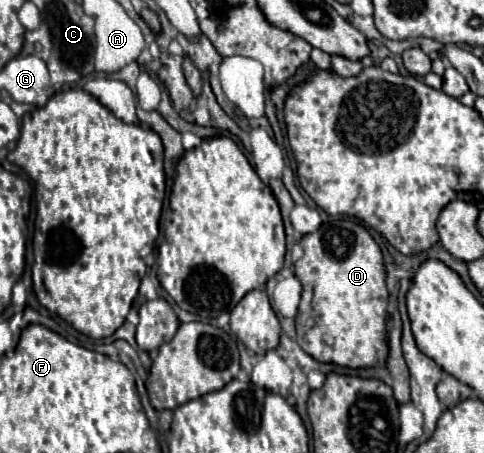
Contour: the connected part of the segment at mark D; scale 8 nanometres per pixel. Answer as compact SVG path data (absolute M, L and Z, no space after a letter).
M334 220L322 224L316 232L302 236L302 258L294 264L296 278L302 282L302 302L296 316L298 344L318 362L332 362L348 368L368 368L382 364L388 356L386 344L386 268L382 252L368 230L352 220Z

